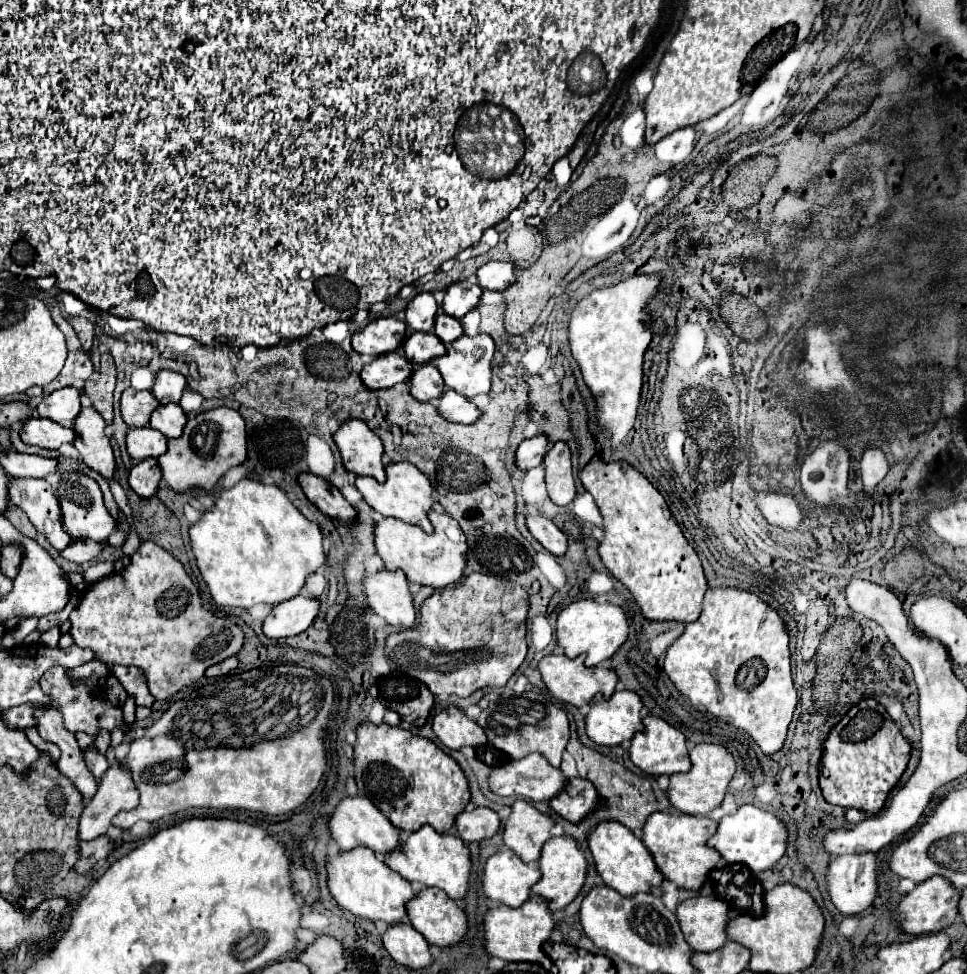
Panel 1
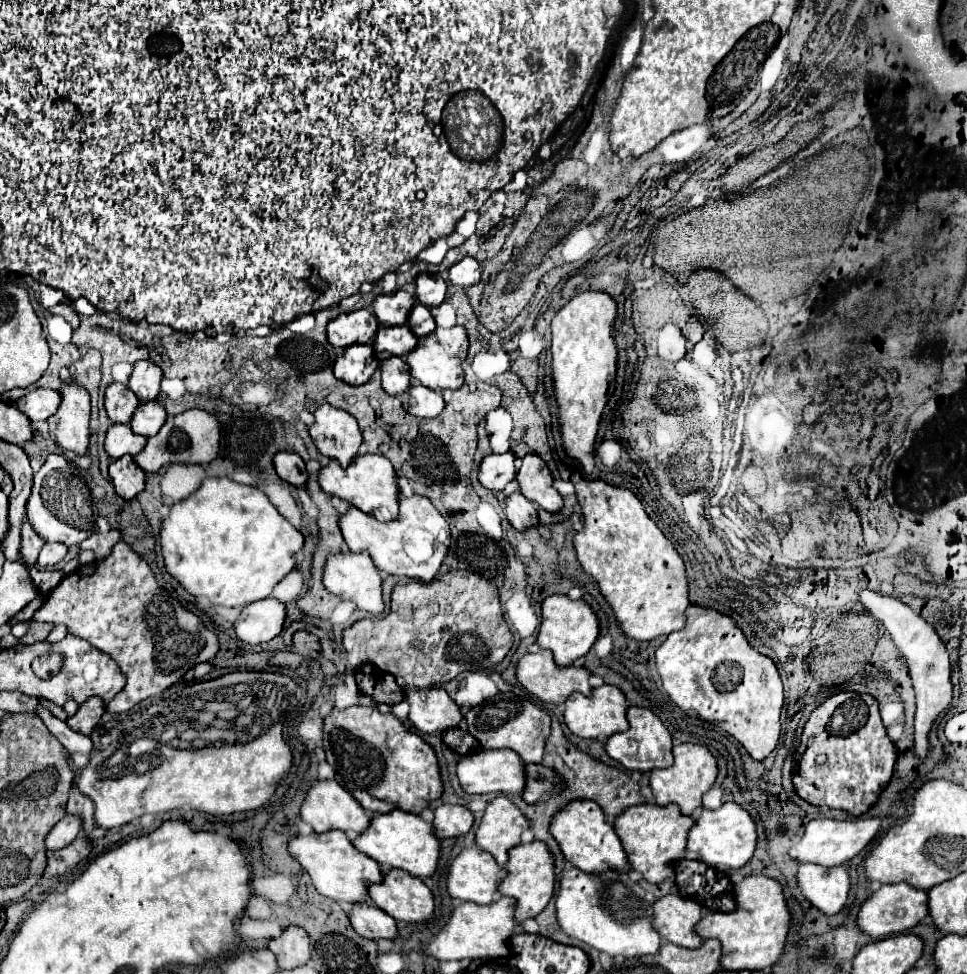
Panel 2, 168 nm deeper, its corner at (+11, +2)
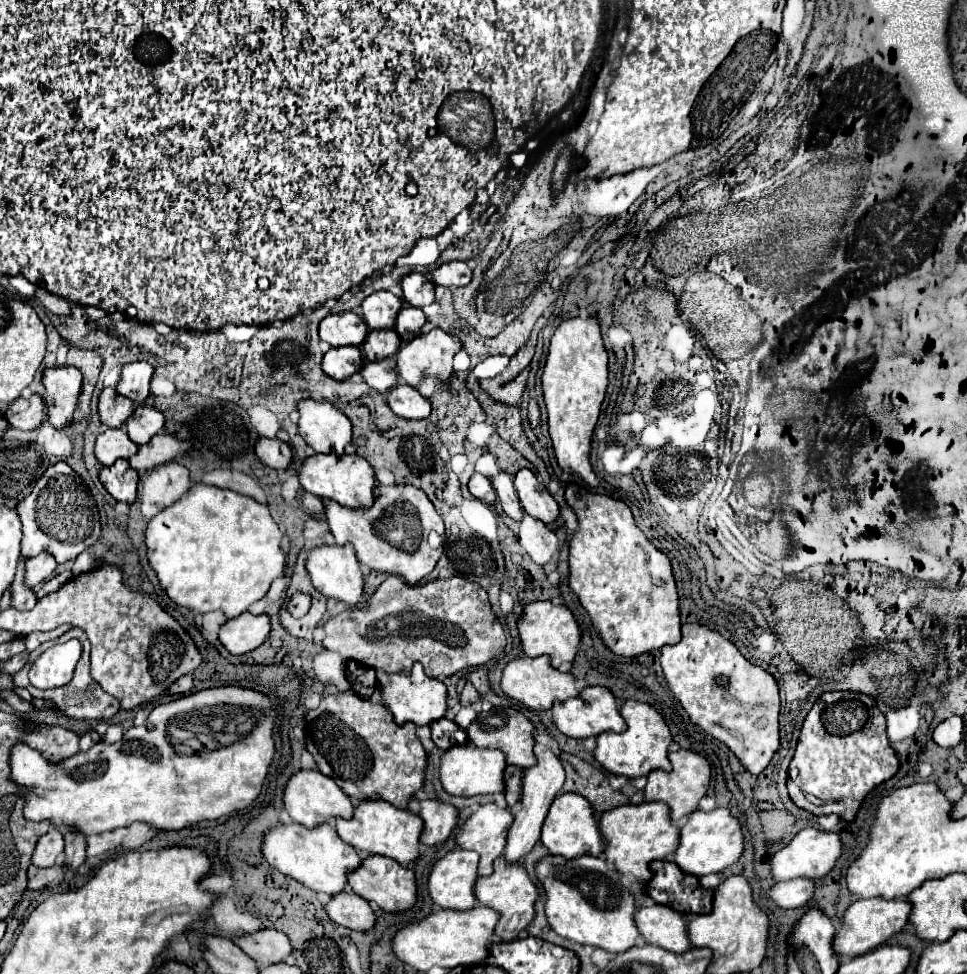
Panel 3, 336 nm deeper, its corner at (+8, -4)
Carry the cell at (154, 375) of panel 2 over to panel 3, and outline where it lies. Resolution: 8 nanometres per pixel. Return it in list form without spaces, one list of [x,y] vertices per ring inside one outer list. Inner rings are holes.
[[[146,361],[126,363],[120,371],[120,381],[116,385],[116,393],[124,395],[140,405],[150,395],[152,373],[154,373],[154,369]]]

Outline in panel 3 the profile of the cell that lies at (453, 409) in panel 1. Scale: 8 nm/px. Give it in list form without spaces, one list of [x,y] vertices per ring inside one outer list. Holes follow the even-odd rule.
[[[394,385],[386,393],[386,403],[396,415],[406,419],[426,419],[426,415],[432,411],[430,401],[408,385]]]

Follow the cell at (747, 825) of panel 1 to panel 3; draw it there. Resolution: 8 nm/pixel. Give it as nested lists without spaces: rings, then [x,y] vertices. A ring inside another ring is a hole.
[[[714,809],[714,811],[692,811],[688,815],[688,823],[680,827],[680,843],[674,851],[674,863],[686,873],[686,875],[708,875],[708,873],[720,873],[722,869],[730,867],[740,855],[742,855],[742,829],[736,817],[730,815],[728,809]]]

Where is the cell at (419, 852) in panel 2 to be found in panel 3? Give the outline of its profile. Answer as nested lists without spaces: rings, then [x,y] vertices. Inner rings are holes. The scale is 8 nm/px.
[[[362,799],[354,807],[352,819],[336,817],[334,823],[336,823],[334,827],[336,827],[338,837],[358,851],[364,851],[370,855],[374,855],[374,853],[386,855],[386,857],[396,859],[400,865],[404,865],[404,863],[408,865],[414,859],[418,859],[418,855],[420,855],[418,837],[422,831],[422,819],[418,815],[410,813],[408,809],[398,809],[392,803],[386,803],[382,799]]]

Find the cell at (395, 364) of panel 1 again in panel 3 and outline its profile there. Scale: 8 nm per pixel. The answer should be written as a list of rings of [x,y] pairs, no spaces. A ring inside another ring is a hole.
[[[334,347],[324,353],[320,367],[332,379],[346,379],[352,373],[358,373],[362,365],[362,355],[358,347]]]

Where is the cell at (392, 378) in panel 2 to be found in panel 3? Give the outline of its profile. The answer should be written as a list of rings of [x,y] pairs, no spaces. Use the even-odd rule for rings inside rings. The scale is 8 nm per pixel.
[[[394,357],[388,359],[380,359],[380,361],[368,361],[362,365],[360,375],[364,379],[364,383],[368,383],[372,389],[376,389],[378,393],[386,393],[394,387],[396,383],[396,361]]]

